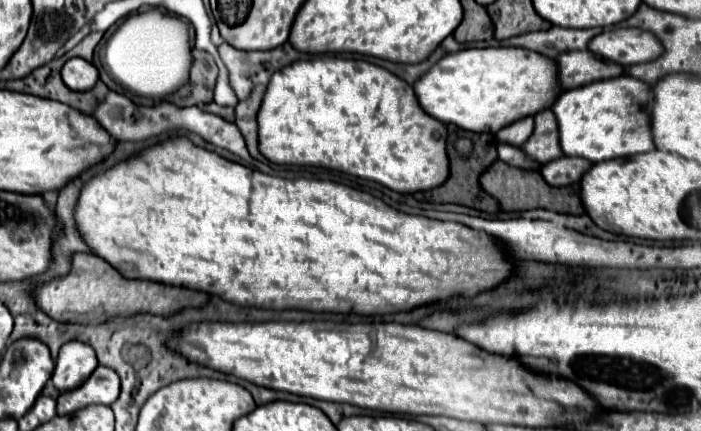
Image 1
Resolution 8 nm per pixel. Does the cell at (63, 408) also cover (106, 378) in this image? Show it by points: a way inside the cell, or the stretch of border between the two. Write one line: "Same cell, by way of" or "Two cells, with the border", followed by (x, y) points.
Same cell, by way of (93, 395)

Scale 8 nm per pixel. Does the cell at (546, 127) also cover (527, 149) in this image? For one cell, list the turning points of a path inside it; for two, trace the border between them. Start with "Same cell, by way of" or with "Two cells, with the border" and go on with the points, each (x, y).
Same cell, by way of (537, 134)

